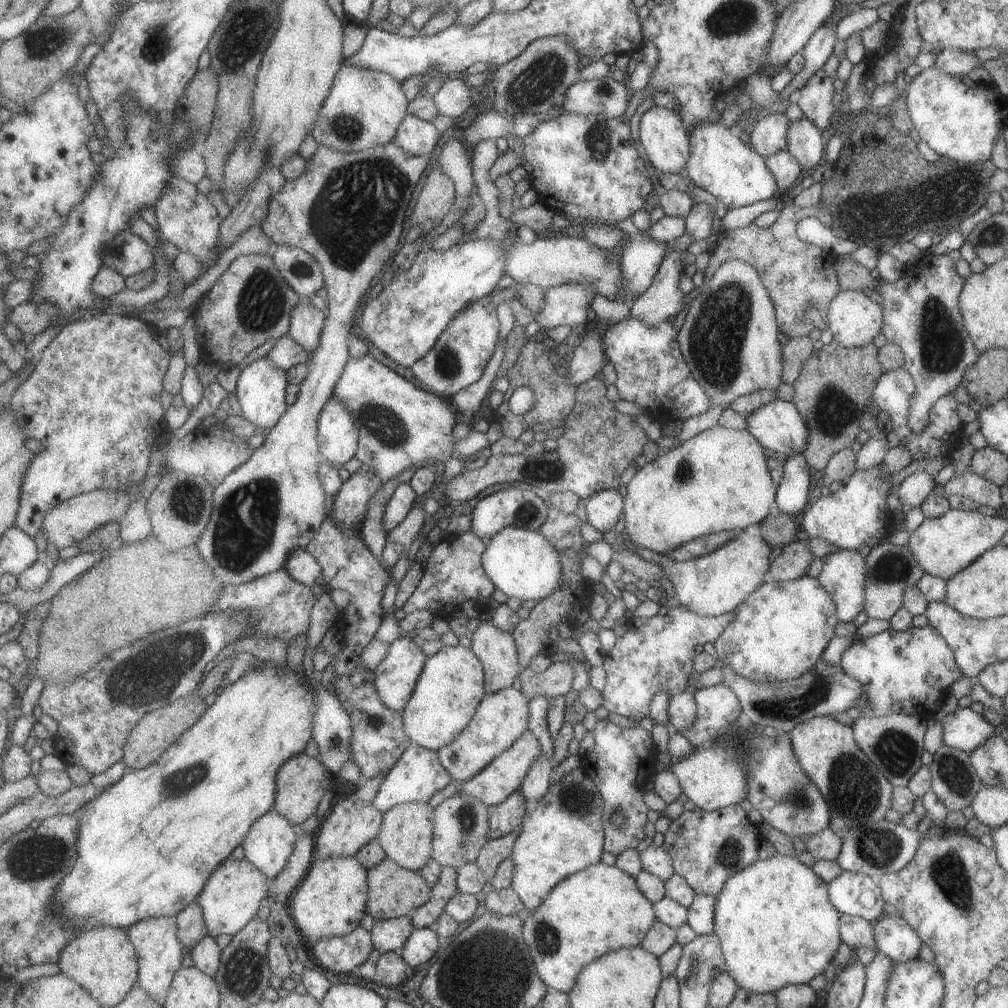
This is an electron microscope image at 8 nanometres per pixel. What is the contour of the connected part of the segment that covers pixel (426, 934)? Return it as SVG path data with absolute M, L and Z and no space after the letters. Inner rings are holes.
M437 927L416 928L401 953L409 964L418 970L422 964L432 962L432 958L438 954L440 948L442 948L442 942L440 942Z

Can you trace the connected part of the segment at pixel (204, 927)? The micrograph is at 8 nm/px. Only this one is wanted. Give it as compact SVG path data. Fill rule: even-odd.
M196 900L178 916L180 940L187 948L193 950L210 934L201 901Z

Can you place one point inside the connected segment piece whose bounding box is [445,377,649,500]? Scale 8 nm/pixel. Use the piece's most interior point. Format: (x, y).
(599, 443)

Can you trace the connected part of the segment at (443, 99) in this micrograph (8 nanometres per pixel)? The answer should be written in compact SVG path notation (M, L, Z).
M447 79L435 98L442 115L451 116L454 119L466 114L472 106L476 106L472 90L464 79Z

